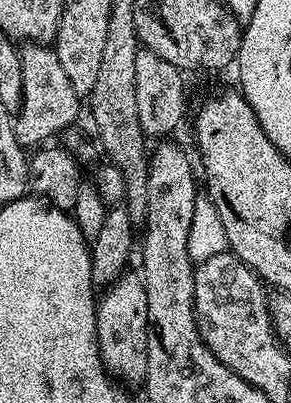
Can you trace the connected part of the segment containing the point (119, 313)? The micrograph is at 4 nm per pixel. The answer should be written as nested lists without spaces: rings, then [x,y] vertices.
[[[132,273],[121,274],[99,295],[96,303],[96,339],[105,371],[129,387],[139,387],[146,376],[148,359],[148,305],[143,277]]]

